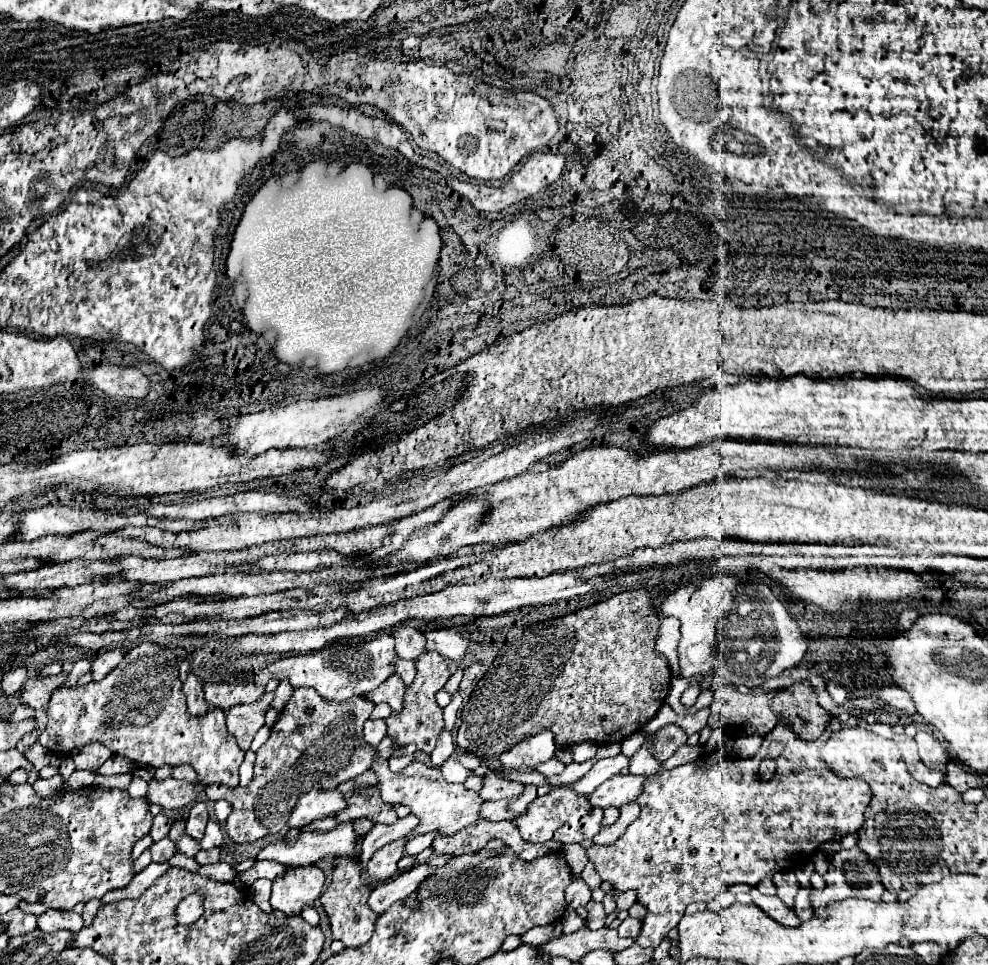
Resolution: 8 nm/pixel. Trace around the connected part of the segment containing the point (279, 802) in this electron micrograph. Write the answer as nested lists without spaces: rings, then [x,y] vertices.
[[[296,688],[280,718],[272,726],[268,742],[256,752],[254,778],[246,788],[208,786],[208,800],[228,800],[232,814],[226,822],[226,834],[232,842],[256,842],[260,838],[278,834],[298,798],[310,788],[334,790],[342,782],[366,772],[378,750],[368,746],[362,738],[362,724],[370,718],[372,704],[364,696],[354,696],[344,702],[324,702],[314,688]]]

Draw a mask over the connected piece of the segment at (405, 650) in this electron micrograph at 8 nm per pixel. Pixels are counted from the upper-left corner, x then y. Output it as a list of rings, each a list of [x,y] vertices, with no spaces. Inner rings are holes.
[[[400,626],[392,636],[396,640],[396,652],[400,658],[418,660],[422,654],[426,654],[426,638],[412,626]]]

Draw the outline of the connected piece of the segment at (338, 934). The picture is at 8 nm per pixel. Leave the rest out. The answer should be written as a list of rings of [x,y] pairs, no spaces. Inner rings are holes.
[[[358,842],[358,850],[354,850],[354,854],[350,854],[350,858],[336,860],[334,872],[332,872],[332,882],[320,896],[320,902],[322,902],[322,906],[330,918],[330,924],[332,924],[332,938],[342,940],[346,948],[358,948],[358,946],[366,944],[372,936],[374,922],[376,922],[376,914],[366,904],[366,900],[370,896],[370,888],[362,882],[360,868],[356,866],[358,852],[360,852],[360,842]]]

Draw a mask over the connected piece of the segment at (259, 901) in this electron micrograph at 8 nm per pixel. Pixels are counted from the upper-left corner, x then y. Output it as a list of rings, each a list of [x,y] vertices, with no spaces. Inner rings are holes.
[[[261,878],[256,880],[251,886],[254,903],[266,913],[272,912],[272,908],[269,903],[272,883],[273,882],[271,880]]]

